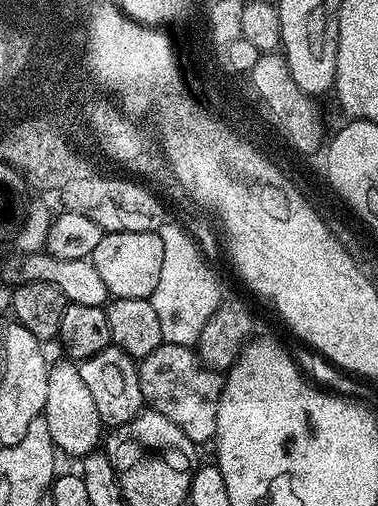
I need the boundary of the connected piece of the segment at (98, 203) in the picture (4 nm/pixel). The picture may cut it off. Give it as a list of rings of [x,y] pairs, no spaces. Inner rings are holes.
[[[98,174],[80,181],[69,181],[61,188],[63,200],[70,211],[85,214],[85,218],[93,218],[97,226],[108,232],[159,232],[167,212],[163,204],[154,196],[156,194],[146,183],[135,178],[122,180],[119,176]]]

